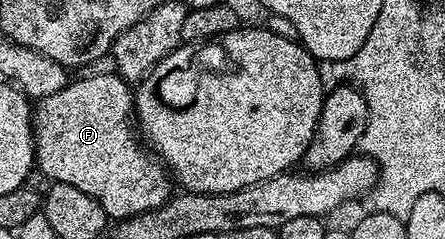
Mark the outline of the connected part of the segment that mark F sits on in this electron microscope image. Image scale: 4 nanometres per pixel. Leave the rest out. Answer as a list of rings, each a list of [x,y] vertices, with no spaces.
[[[116,73],[89,75],[86,79],[74,78],[59,92],[38,98],[32,108],[36,166],[46,179],[63,185],[75,185],[75,189],[87,193],[87,197],[95,197],[106,216],[113,221],[130,219],[155,209],[171,197],[171,179],[166,168],[139,138],[135,126],[134,94],[134,88]]]

